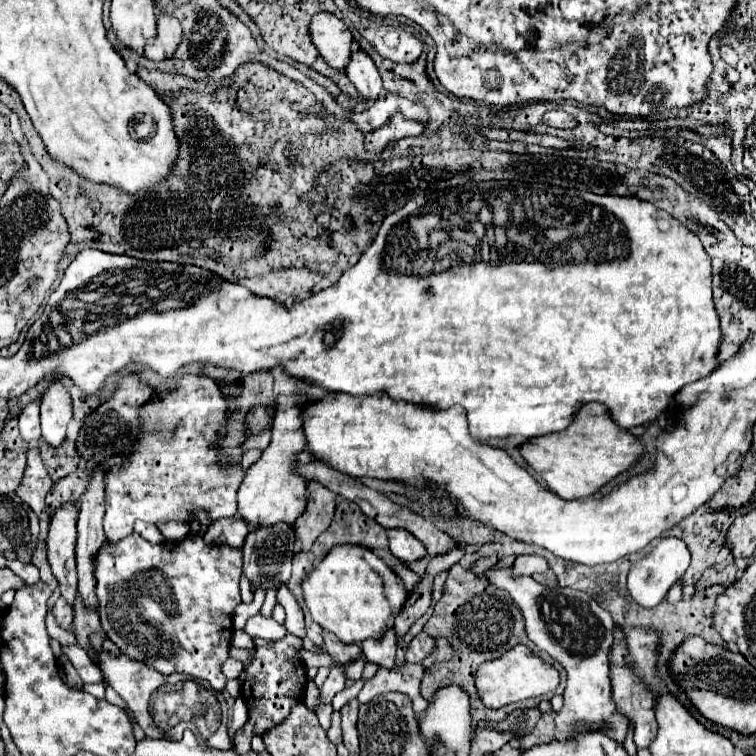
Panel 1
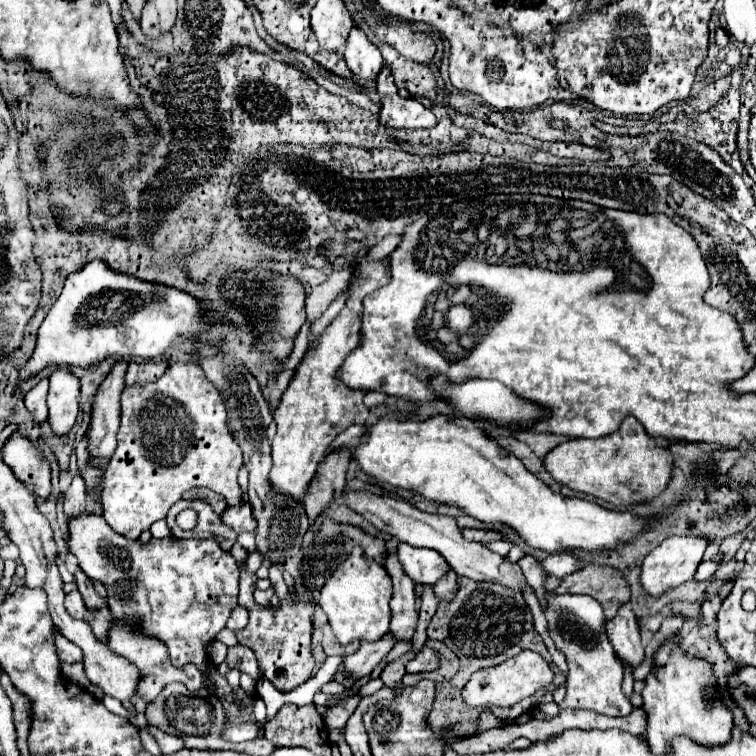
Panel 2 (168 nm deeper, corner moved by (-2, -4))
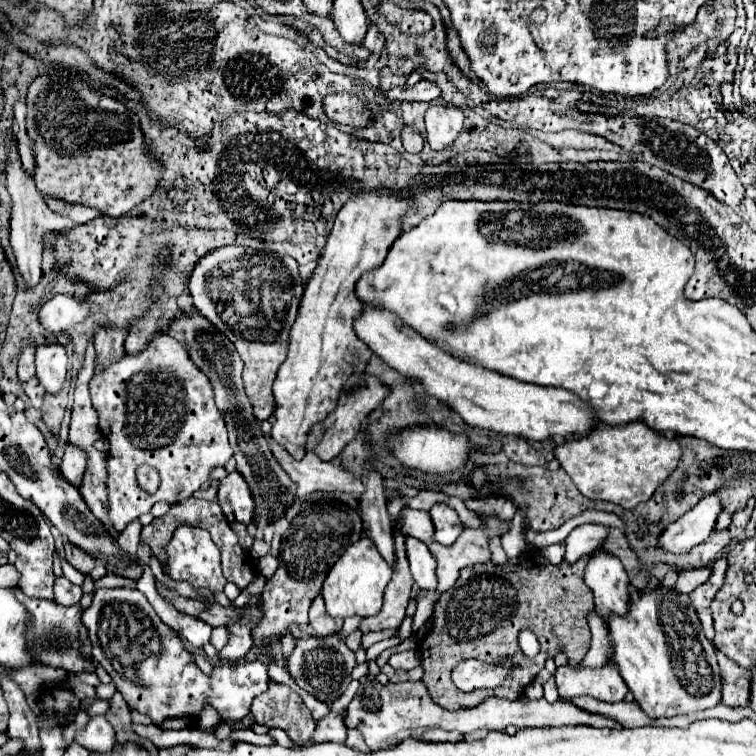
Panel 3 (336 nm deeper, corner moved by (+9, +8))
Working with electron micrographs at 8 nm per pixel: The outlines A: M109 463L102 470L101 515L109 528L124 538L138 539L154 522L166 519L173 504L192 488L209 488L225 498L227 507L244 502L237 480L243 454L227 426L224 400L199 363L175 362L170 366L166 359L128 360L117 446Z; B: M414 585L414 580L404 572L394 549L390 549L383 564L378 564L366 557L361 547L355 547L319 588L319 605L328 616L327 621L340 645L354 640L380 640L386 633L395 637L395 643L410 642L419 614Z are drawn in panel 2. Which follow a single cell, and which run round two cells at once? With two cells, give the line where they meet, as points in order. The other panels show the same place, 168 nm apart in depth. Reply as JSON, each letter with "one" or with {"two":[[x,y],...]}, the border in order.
{"A":{"two":[[168,364],[154,382],[133,384],[125,387]]},"B":{"two":[[383,564],[392,582],[392,595],[388,602],[390,608],[389,632]]}}

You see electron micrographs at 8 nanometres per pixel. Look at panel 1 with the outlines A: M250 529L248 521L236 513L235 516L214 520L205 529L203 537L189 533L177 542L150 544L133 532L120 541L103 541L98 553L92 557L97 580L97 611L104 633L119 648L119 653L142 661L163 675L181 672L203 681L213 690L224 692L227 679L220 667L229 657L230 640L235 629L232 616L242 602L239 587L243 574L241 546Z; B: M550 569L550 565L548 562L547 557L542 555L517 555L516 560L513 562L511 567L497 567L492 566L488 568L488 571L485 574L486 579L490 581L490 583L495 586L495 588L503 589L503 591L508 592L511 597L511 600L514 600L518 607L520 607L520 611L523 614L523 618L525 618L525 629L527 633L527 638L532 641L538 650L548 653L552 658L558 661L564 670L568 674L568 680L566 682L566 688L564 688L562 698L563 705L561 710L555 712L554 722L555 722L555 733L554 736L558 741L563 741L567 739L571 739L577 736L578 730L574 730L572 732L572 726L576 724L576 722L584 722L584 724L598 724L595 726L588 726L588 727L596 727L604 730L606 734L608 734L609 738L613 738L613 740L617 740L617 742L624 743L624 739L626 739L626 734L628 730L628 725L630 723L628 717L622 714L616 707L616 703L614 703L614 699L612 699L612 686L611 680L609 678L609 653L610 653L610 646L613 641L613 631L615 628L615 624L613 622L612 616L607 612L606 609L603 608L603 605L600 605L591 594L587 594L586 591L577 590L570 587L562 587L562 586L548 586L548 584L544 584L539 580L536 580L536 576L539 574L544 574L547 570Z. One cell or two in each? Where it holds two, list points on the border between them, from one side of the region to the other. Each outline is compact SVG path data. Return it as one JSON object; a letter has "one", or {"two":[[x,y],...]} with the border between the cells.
{"A":{"two":[[203,537],[208,543],[226,543],[233,547],[240,547]]},"B":{"two":[[511,566],[512,573],[515,576],[535,576]]}}

